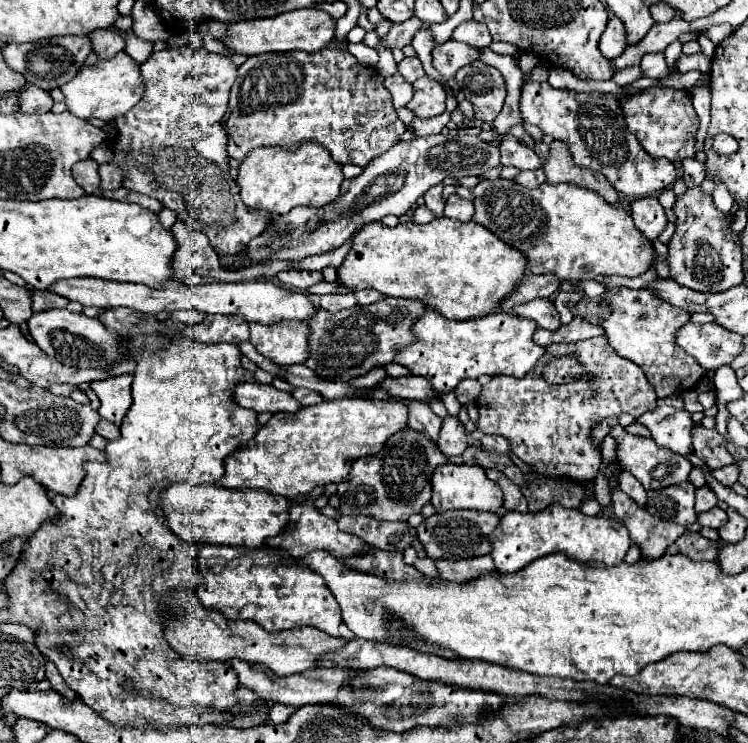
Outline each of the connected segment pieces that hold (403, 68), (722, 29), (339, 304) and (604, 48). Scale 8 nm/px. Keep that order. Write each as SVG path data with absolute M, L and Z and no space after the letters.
M408 57L404 59L402 63L398 63L398 73L408 81L408 83L414 83L416 79L420 79L424 75L424 69L422 69L422 63L418 57Z
M712 25L712 27L708 27L708 29L704 29L702 31L712 43L720 43L724 37L728 37L728 33L732 33L732 27L730 25Z
M346 293L346 295L322 295L320 297L320 307L330 311L330 313L338 313L338 311L350 309L354 305L356 305L354 293Z
M610 17L606 31L600 37L600 53L606 59L616 59L626 49L626 37L624 37L624 25L620 19Z

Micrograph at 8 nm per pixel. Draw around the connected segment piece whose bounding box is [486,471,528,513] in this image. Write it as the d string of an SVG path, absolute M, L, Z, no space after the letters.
M486 471L486 477L490 481L494 481L502 493L504 493L504 511L518 511L518 513L528 513L528 505L526 505L526 499L520 491L520 487L516 483L512 483L510 479L506 479L502 473L498 471Z

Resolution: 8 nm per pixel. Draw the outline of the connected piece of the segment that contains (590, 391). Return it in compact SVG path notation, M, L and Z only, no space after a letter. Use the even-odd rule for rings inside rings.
M592 337L586 341L576 341L576 343L560 343L560 345L550 345L544 355L538 359L536 367L528 371L528 375L516 379L516 377L492 377L488 385L482 387L482 393L478 397L478 427L484 433L494 433L502 435L508 439L512 453L522 459L526 465L530 465L538 475L546 477L570 477L574 481L592 481L600 469L602 457L600 457L600 447L592 445L588 433L590 427L596 421L602 421L606 417L618 417L620 413L630 413L634 419L638 419L642 413L650 411L656 407L656 393L652 385L648 383L646 375L642 373L636 363L630 363L628 359L616 355L612 347L608 345L608 339L602 337ZM562 355L576 355L582 363L582 367L594 375L592 383L586 381L574 381L568 385L548 385L542 379L542 369L552 357L562 357Z

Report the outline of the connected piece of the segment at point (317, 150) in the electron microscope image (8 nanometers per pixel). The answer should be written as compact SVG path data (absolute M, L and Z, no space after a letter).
M302 143L298 149L284 147L260 147L254 149L238 169L238 185L242 201L252 209L264 209L272 215L288 213L292 207L324 207L334 201L344 181L342 167L334 163L328 149L318 143Z

